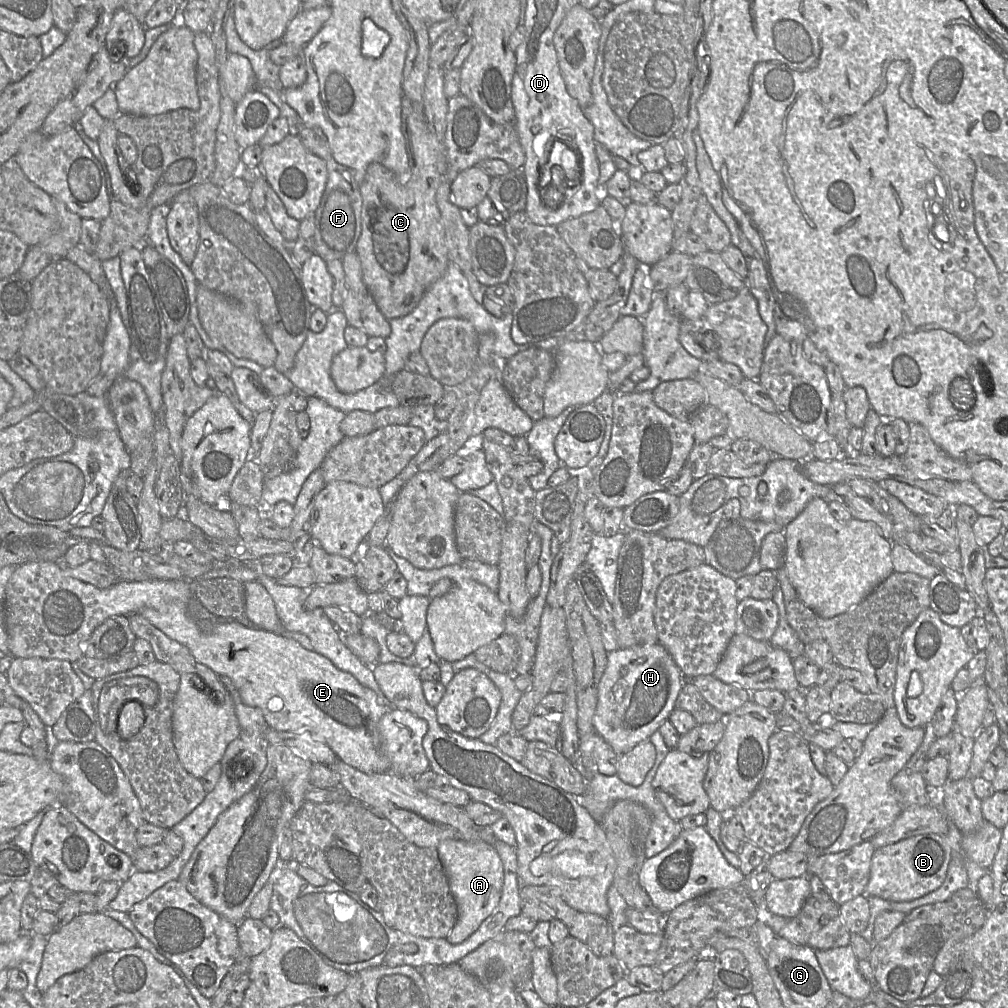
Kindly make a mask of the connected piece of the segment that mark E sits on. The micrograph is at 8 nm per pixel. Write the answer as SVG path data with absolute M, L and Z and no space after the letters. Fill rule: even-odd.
M181 578L178 580L173 580L173 586L178 591L178 598L167 605L162 605L159 609L145 608L141 610L139 614L169 638L185 646L198 663L209 667L217 674L229 677L238 690L241 701L245 705L259 708L270 728L277 731L308 731L313 735L313 737L327 744L336 754L338 759L366 774L391 772L390 762L381 750L381 737L378 729L378 724L381 717L390 709L379 702L377 695L373 690L361 685L352 674L338 669L328 658L318 654L317 652L306 650L294 639L260 628L247 627L233 620L212 619L210 621L205 621L204 623L199 623L197 620L193 619L188 612L189 602L195 598L194 582Z

